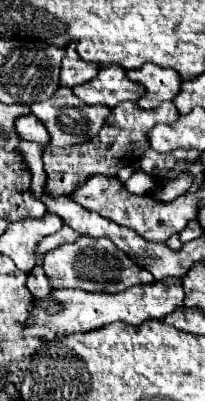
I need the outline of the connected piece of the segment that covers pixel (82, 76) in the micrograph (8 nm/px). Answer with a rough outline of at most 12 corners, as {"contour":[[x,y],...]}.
{"contour":[[66,45],[60,85],[74,87],[96,77],[98,65],[86,63]]}

